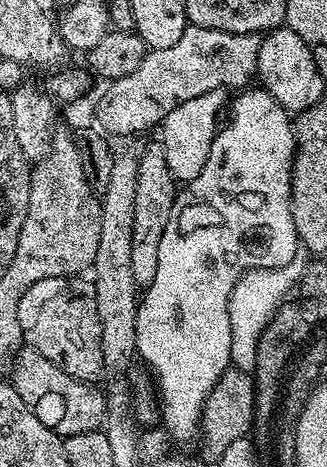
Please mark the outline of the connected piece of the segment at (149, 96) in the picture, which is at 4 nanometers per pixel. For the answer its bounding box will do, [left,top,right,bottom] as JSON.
[96,26,260,136]

